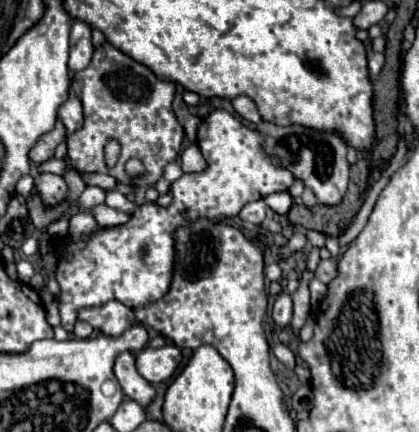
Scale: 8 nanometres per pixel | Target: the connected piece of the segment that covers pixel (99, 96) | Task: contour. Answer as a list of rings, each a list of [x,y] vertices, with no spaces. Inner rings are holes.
[[[103,43],[95,49],[91,65],[73,75],[73,91],[83,103],[85,123],[79,131],[67,137],[67,153],[71,167],[77,173],[107,173],[119,179],[127,187],[153,187],[169,161],[177,161],[183,143],[183,127],[175,119],[171,109],[175,83],[159,79],[143,63],[131,59],[111,43]],[[115,139],[121,145],[121,155],[115,167],[105,163],[105,145]],[[129,159],[139,159],[145,171],[139,177],[131,177],[125,171]]]

